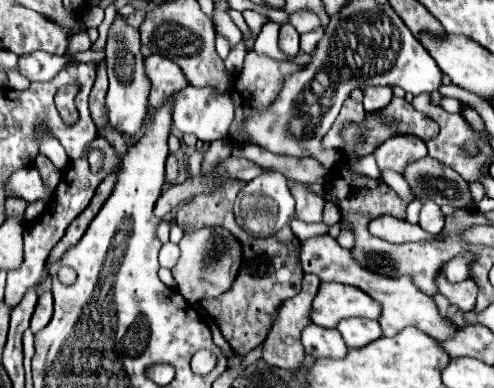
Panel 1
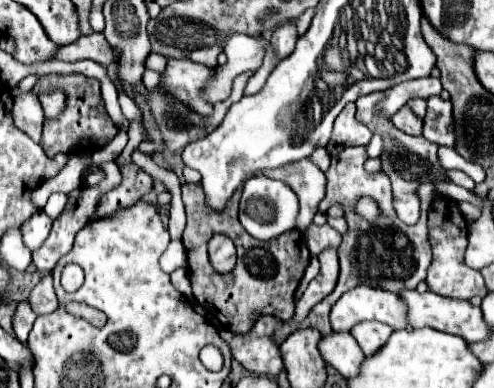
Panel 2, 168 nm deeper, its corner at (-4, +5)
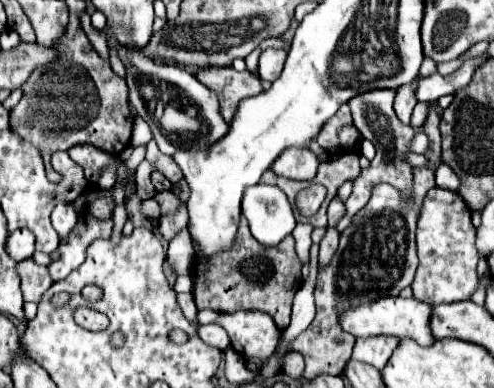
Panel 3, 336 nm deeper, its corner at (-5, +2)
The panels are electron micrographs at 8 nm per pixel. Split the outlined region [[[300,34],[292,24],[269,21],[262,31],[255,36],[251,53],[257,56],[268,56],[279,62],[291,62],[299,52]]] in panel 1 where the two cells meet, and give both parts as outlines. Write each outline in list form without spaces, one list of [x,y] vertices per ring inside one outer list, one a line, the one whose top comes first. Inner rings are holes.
[[[269,21],[262,27],[262,31],[255,36],[255,43],[251,49],[251,53],[257,56],[268,56],[279,62],[291,62],[293,55],[283,54],[279,46],[279,23]]]
[[[290,22],[279,26],[279,46],[283,54],[298,55],[299,38],[300,34]]]

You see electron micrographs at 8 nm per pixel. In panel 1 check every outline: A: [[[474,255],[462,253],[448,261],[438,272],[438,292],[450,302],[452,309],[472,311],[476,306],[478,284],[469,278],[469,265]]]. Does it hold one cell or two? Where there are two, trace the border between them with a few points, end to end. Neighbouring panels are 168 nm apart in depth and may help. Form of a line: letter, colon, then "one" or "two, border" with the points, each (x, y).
A: two, border (442, 271), (443, 276), (452, 283), (469, 278)

